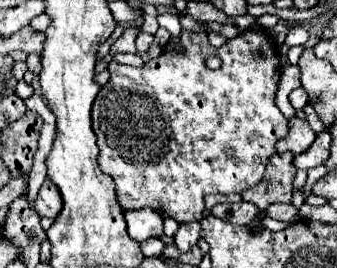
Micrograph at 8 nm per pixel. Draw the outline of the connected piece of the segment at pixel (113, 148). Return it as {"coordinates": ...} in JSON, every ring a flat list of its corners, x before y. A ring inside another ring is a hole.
{"coordinates":[[245,30,241,36,233,38,233,40,227,40,221,48,213,48,209,42,207,42,207,34,187,34,187,32,181,32,181,46,183,46,183,56,175,56,173,50,169,50,169,46,163,48,163,54,151,62,147,62,145,66,141,68,133,68,133,66,127,66,127,64,119,64,115,60,109,62,109,72,111,72,111,78,109,82,99,90,95,102,93,102,93,112,91,112,91,118,93,118,93,132,97,134,97,146,101,150,99,154,99,166,105,174,109,174,115,184,117,184,117,198,119,198,119,204,125,208,125,210,131,210,131,208,143,208,143,206,151,206,153,210,159,212,159,208,165,210,165,216,167,218,173,218,177,222,193,222,193,220,201,220,201,212,205,208,203,204,203,196,205,194,231,194,231,192,237,192,241,194,243,190,255,186,261,178,263,178,263,172,265,172,265,164,267,160,277,152,275,150,275,144,277,140,285,138,287,134,287,118,281,114,281,110,275,106,275,92,277,92,277,82,279,82,279,76,281,76,281,70,279,70,279,46,273,44,265,30],[207,56,219,56,221,58,221,68,219,70,211,70,205,66,205,58]]}

